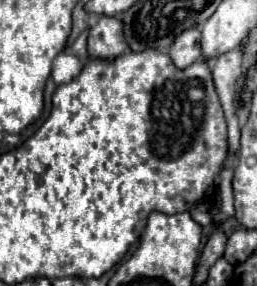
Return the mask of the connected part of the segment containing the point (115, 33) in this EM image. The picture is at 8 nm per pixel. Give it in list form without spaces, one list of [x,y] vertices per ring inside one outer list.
[[[101,16],[89,30],[89,56],[121,56],[127,50],[123,36],[123,20],[115,16]]]

